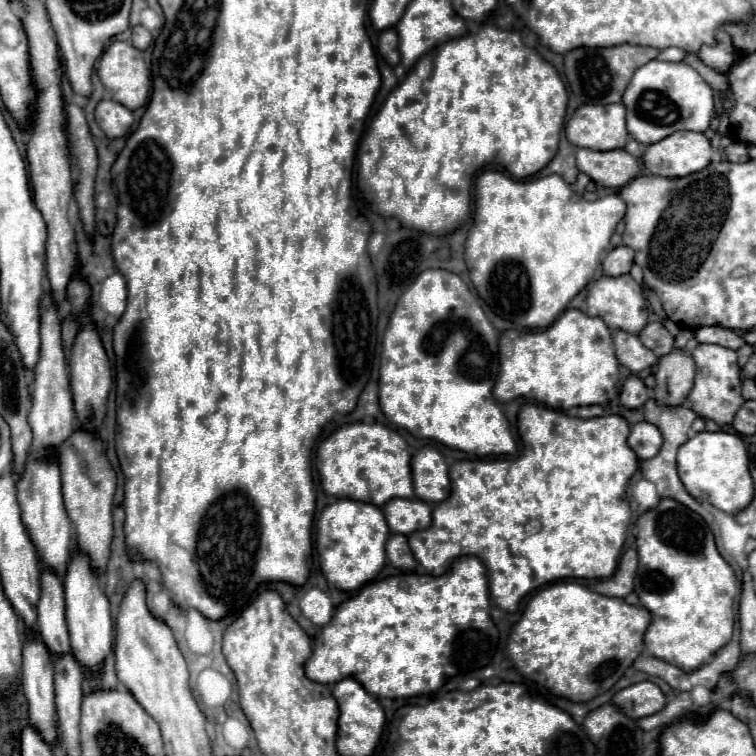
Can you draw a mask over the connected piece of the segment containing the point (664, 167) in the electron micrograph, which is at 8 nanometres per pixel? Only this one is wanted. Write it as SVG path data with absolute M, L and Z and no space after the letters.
M678 130L668 138L646 146L642 154L644 174L678 178L710 164L712 146L704 134Z

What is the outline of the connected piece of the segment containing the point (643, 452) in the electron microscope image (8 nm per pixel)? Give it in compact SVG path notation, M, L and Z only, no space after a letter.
M638 422L630 430L628 446L638 454L640 460L652 458L654 454L658 454L660 446L662 446L662 434L654 424Z

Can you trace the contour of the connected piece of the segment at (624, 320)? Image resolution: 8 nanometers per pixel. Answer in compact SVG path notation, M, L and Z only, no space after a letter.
M630 274L622 276L600 276L594 286L588 292L588 316L598 316L602 318L610 330L626 330L632 334L638 334L646 322L648 322L648 312L644 308L644 296L642 296L642 286L632 280Z

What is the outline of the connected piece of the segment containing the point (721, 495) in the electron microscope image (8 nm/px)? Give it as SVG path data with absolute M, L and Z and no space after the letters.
M698 432L678 450L678 472L686 490L726 514L736 514L752 502L754 484L748 472L748 452L738 434Z

